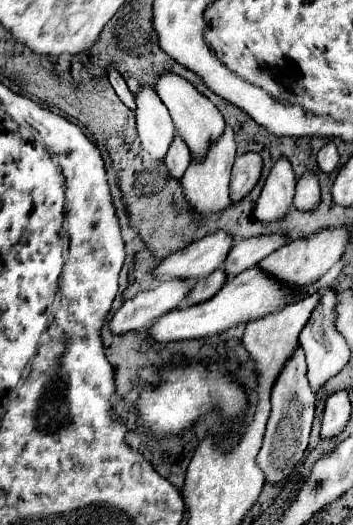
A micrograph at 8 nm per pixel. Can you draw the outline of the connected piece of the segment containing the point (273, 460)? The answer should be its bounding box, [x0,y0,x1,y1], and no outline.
[257,347,315,483]

